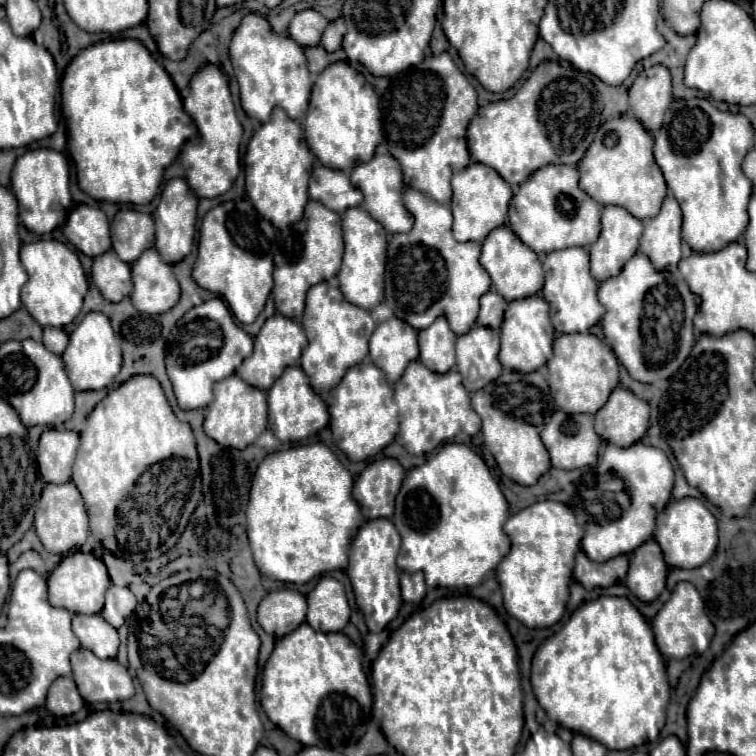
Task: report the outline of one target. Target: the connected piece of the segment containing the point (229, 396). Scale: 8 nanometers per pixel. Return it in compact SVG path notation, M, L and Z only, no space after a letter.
M229 375L213 385L213 403L207 407L207 417L203 423L205 433L223 447L245 449L251 445L267 427L267 399L257 387L247 385L237 375Z

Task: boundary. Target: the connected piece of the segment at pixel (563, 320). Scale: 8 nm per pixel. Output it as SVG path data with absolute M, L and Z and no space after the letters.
M569 247L547 253L543 259L545 285L543 297L551 305L551 321L557 333L587 333L605 313L605 307L597 301L597 281L589 275L589 253L583 247Z

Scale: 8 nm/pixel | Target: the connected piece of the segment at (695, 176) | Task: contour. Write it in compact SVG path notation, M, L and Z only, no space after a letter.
M675 99L665 113L661 129L655 133L655 161L661 167L667 187L679 201L683 211L683 241L699 253L715 253L725 245L737 241L749 223L747 203L751 195L751 181L741 173L741 161L755 145L755 131L749 119L741 113L721 111L707 99Z

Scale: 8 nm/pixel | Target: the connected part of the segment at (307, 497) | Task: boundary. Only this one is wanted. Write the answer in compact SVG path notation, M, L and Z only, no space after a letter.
M323 443L297 445L287 451L267 455L255 471L247 507L247 537L259 571L265 577L277 581L307 583L309 579L325 575L329 571L345 569L349 541L363 523L361 513L357 513L357 505L353 505L351 489L351 473Z

